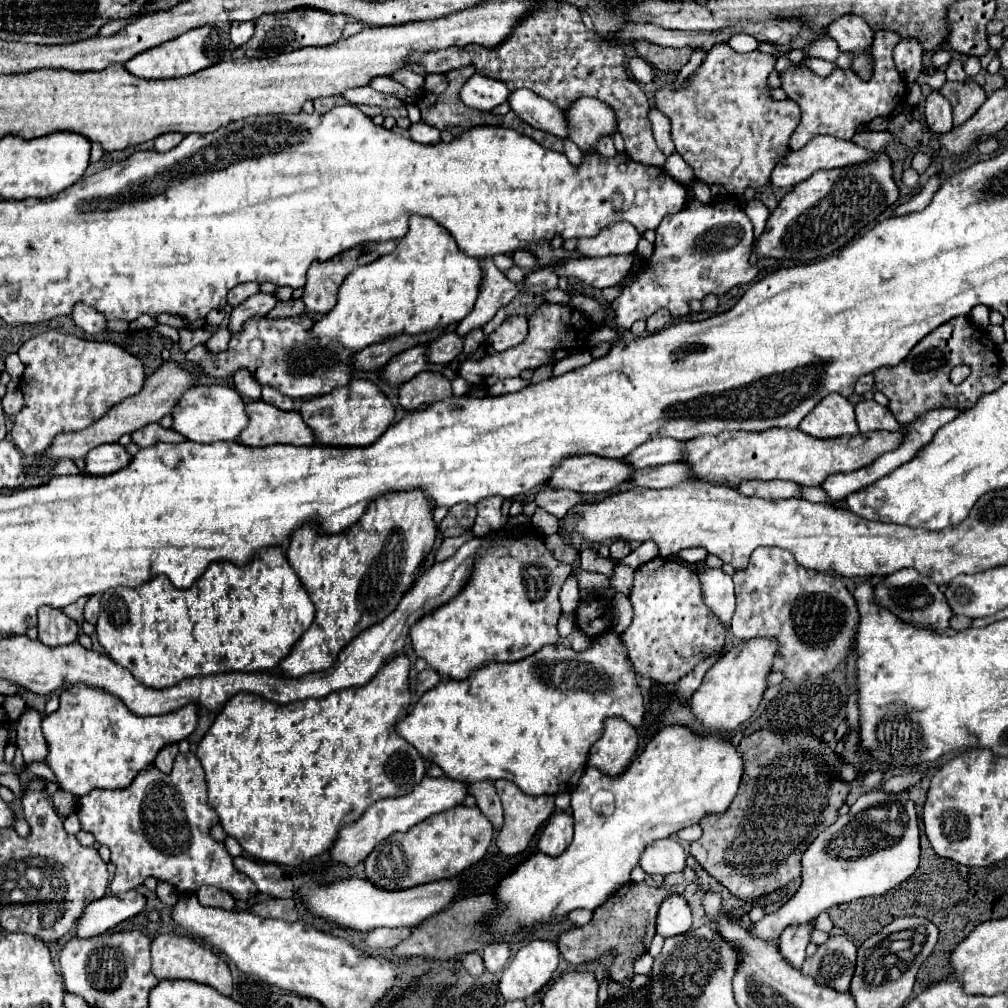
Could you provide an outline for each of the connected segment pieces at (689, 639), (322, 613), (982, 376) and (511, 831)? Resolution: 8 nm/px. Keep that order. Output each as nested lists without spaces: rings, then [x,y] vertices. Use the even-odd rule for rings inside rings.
[[[654,558],[636,568],[628,598],[634,608],[634,618],[622,634],[622,644],[628,650],[636,674],[658,684],[676,684],[700,662],[724,654],[726,630],[712,620],[712,614],[704,606],[700,580],[692,568],[678,560]]]
[[[402,492],[400,496],[376,500],[364,512],[360,524],[354,524],[344,536],[316,540],[308,528],[294,532],[286,556],[316,606],[316,618],[312,628],[304,632],[292,652],[280,662],[284,676],[298,678],[332,668],[352,638],[398,606],[404,592],[414,584],[418,566],[426,552],[432,550],[434,540],[436,524],[422,492]]]
[[[958,316],[944,324],[944,328],[936,328],[936,332],[930,332],[924,340],[920,340],[902,364],[878,368],[874,372],[874,388],[888,398],[888,408],[900,426],[908,426],[918,416],[936,408],[956,408],[960,412],[972,408],[982,394],[994,392],[1002,386],[998,380],[1000,366],[1000,350],[990,340],[988,332],[976,328],[968,316]],[[960,364],[968,364],[972,374],[962,384],[952,384],[950,372]]]
[[[496,780],[494,786],[496,786],[498,796],[502,800],[502,806],[504,806],[504,826],[502,826],[500,834],[498,834],[496,844],[498,844],[502,854],[514,856],[514,854],[520,854],[520,852],[524,852],[528,848],[528,844],[534,838],[536,830],[556,810],[554,796],[528,796],[520,788],[516,788],[516,784],[512,784],[508,780]]]

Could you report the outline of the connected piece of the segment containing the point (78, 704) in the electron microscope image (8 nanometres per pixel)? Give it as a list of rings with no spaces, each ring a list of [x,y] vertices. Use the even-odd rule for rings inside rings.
[[[80,684],[68,686],[60,694],[58,710],[52,712],[50,716],[44,716],[44,720],[42,720],[42,732],[48,742],[48,756],[44,762],[54,772],[60,790],[70,792],[74,798],[82,798],[96,788],[124,788],[134,780],[134,776],[146,764],[154,762],[156,752],[160,748],[164,748],[164,744],[180,742],[180,740],[188,738],[194,732],[196,722],[198,722],[196,708],[180,708],[180,712],[142,718],[142,716],[130,714],[128,708],[124,708],[124,704],[120,700],[116,700],[116,696],[112,696],[112,694],[100,692],[96,688],[80,686]]]

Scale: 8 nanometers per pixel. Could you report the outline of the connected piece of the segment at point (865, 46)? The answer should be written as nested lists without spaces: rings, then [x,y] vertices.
[[[854,14],[840,16],[838,20],[826,26],[826,34],[838,42],[842,52],[856,54],[856,60],[852,64],[854,72],[860,72],[860,76],[870,76],[872,58],[868,56],[868,52],[872,46],[874,30],[860,16]]]

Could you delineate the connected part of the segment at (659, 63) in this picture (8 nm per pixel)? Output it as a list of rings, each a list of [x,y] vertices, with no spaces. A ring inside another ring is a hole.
[[[638,42],[634,48],[636,48],[638,56],[642,56],[646,62],[654,64],[662,72],[678,72],[692,54],[692,48],[672,50],[672,48],[660,48],[650,42]]]

